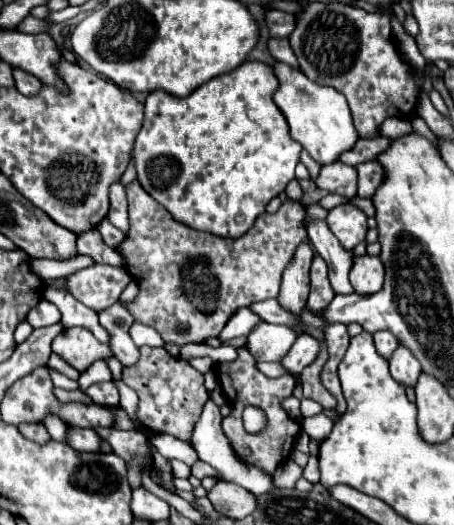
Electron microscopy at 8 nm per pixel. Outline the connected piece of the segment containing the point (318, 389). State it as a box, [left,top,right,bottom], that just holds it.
[301,344,335,410]

